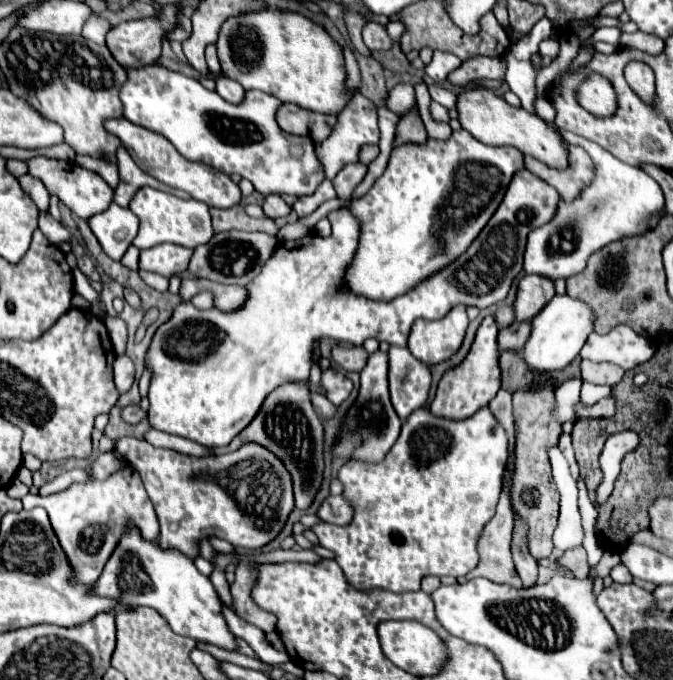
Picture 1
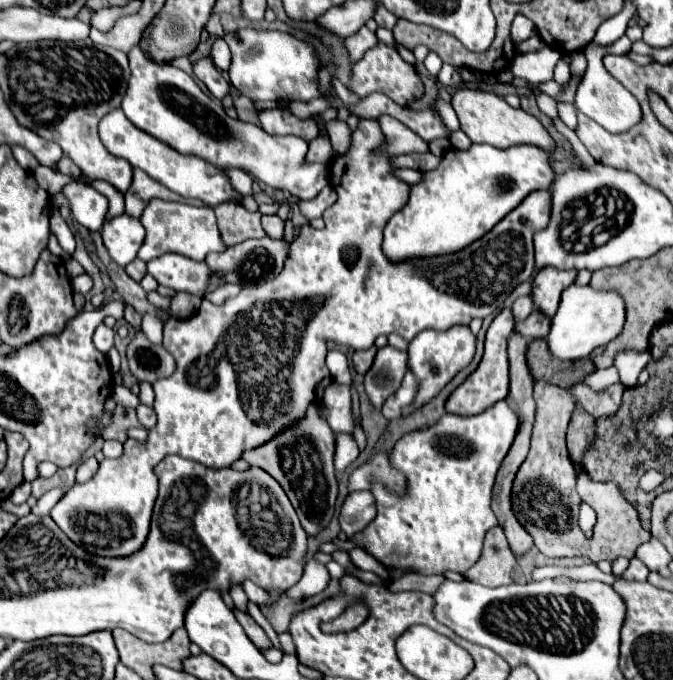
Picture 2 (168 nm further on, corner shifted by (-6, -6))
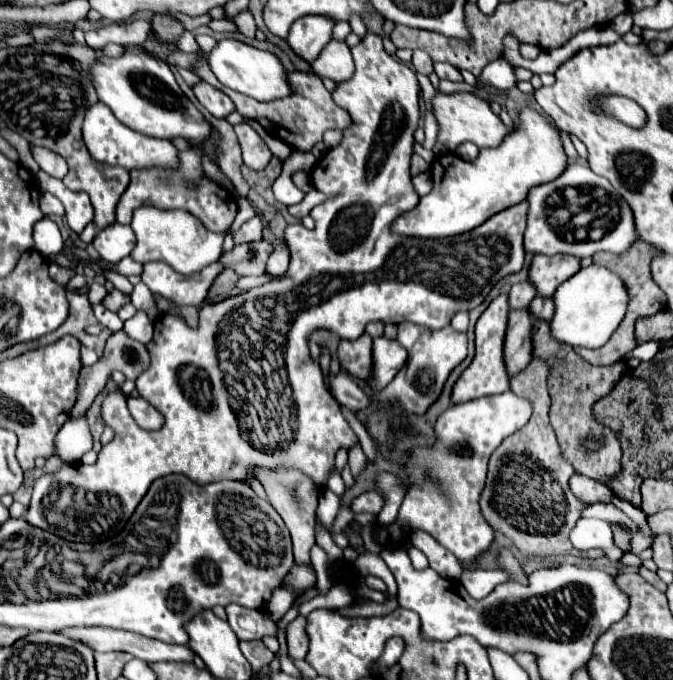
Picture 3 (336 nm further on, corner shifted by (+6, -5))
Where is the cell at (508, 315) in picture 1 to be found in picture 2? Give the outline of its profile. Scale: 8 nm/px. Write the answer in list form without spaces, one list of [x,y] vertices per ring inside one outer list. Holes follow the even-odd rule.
[[[526,295],[526,297],[518,297],[512,305],[512,311],[514,311],[514,319],[516,321],[524,321],[532,311],[534,311],[534,301],[532,301],[532,295]]]

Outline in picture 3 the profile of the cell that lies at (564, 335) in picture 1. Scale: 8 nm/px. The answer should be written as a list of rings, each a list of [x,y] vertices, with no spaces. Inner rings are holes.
[[[590,264],[582,268],[572,278],[562,282],[554,292],[554,318],[550,320],[550,334],[556,342],[568,344],[572,348],[600,348],[614,334],[624,318],[628,294],[622,280],[604,266]]]

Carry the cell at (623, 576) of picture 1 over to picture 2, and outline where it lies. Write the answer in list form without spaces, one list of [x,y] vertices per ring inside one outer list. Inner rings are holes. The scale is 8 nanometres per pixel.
[[[634,557],[632,561],[630,561],[630,567],[626,569],[626,573],[622,575],[624,579],[628,579],[628,581],[644,581],[646,577],[648,577],[648,567],[638,559],[638,557]]]

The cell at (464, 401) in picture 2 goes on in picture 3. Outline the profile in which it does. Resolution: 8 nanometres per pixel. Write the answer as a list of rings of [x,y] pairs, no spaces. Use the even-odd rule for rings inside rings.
[[[498,296],[492,300],[492,304],[484,310],[480,320],[476,322],[476,356],[472,364],[462,372],[458,382],[454,384],[452,390],[452,404],[462,404],[470,402],[482,396],[492,396],[492,394],[502,394],[510,388],[508,374],[504,370],[504,358],[502,358],[502,346],[504,346],[504,332],[506,332],[506,322],[508,322],[508,298]]]

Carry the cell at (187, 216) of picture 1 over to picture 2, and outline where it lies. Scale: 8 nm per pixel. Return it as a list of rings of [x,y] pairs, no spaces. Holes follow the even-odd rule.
[[[152,199],[144,209],[140,221],[146,229],[146,239],[138,251],[138,257],[142,261],[156,259],[164,253],[178,253],[194,261],[204,261],[208,253],[222,253],[226,249],[216,227],[214,211],[210,207],[192,207],[186,203]]]

